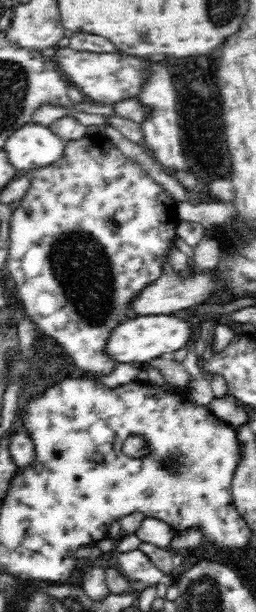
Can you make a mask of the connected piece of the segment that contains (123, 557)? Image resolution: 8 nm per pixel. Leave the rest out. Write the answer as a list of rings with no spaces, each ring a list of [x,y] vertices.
[[[140,548],[127,552],[118,552],[118,567],[129,580],[142,581],[146,585],[161,583],[164,576],[152,560]]]

